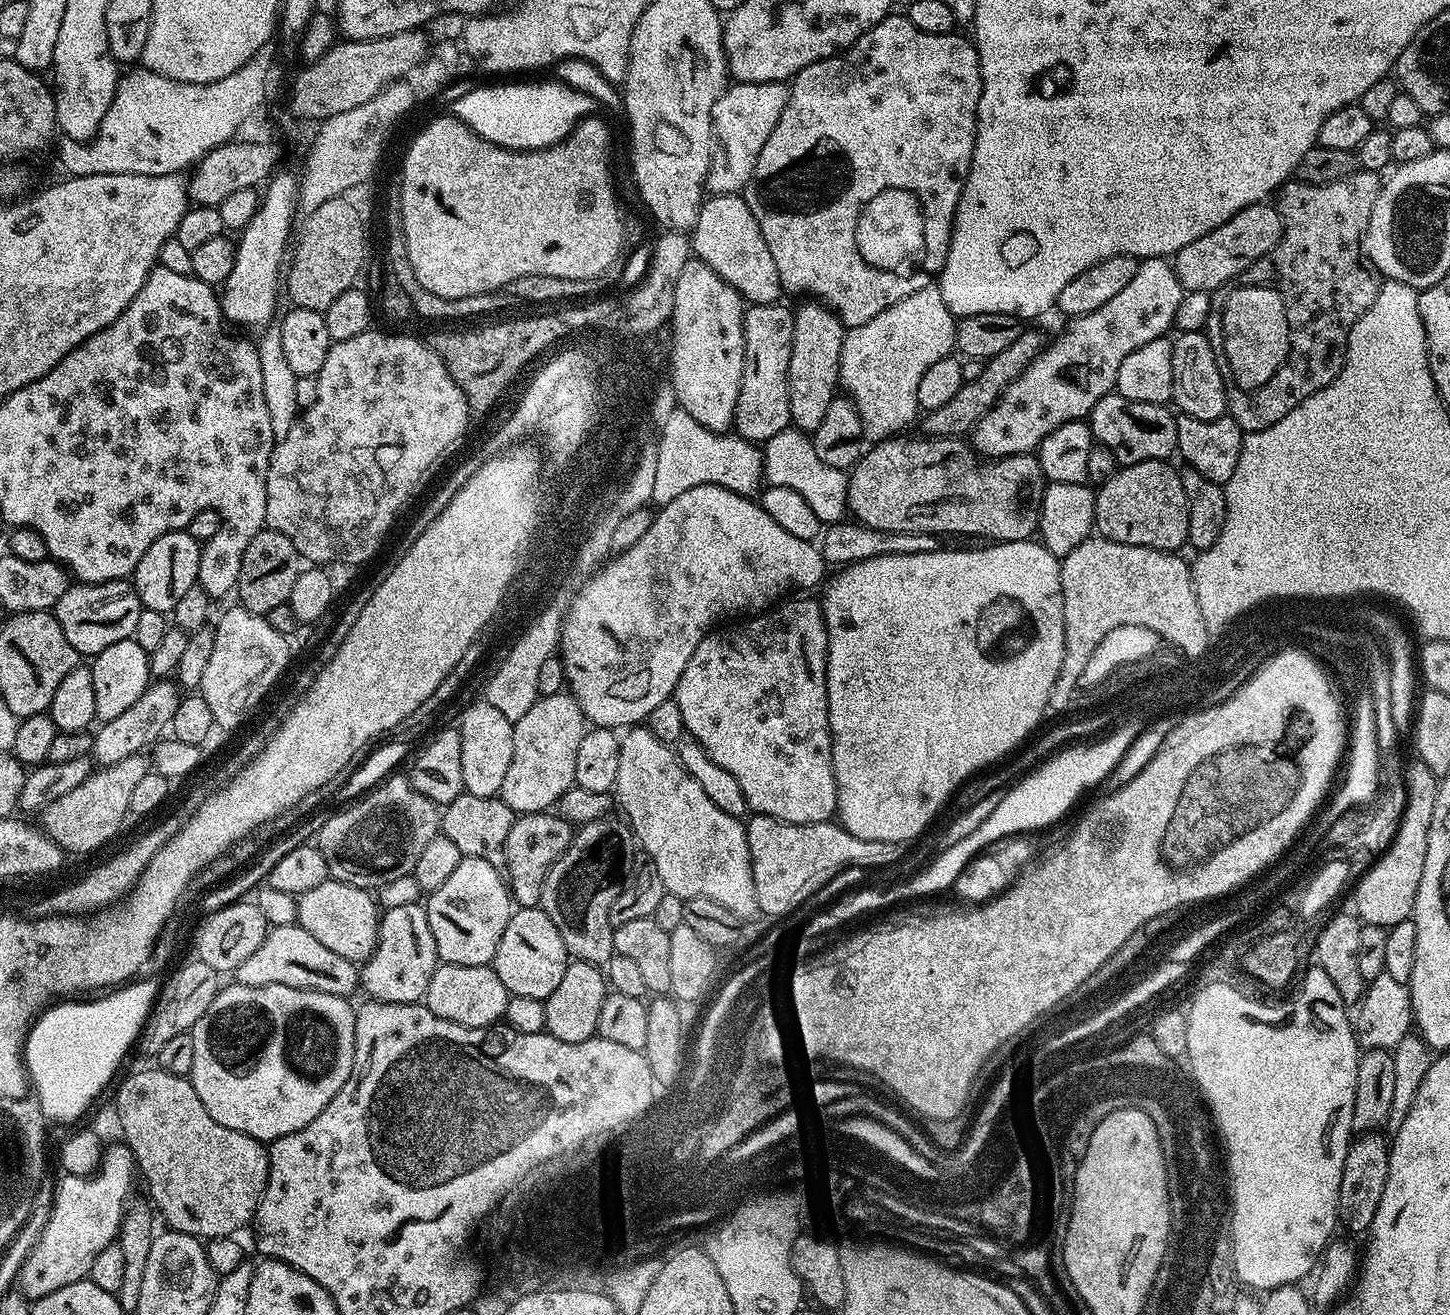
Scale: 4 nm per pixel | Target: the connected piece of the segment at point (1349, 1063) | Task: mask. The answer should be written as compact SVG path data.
M1313 967L1308 974L1308 988L1304 988L1304 1000L1300 1000L1300 1004L1296 1004L1296 1016L1292 1016L1292 1024L1288 1024L1288 1028L1284 1028L1284 1032L1276 1032L1276 1028L1268 1028L1268 1032L1248 1032L1248 1004L1244 1004L1244 1000L1240 1000L1240 996L1236 996L1236 992L1228 992L1228 988L1208 988L1204 992L1204 996L1196 998L1191 997L1188 1014L1186 1013L1186 1042L1188 1050L1186 1053L1187 1059L1192 1059L1192 1068L1190 1067L1191 1075L1194 1077L1195 1085L1199 1088L1199 1094L1206 1101L1207 1107L1210 1109L1210 1115L1216 1119L1222 1126L1222 1132L1227 1133L1227 1144L1230 1149L1230 1158L1228 1159L1228 1173L1231 1176L1231 1201L1232 1201L1232 1244L1234 1252L1234 1270L1236 1271L1235 1278L1241 1285L1245 1284L1245 1289L1256 1290L1252 1288L1264 1288L1263 1290L1271 1290L1278 1286L1286 1286L1287 1284L1299 1285L1300 1279L1307 1274L1308 1271L1317 1267L1318 1261L1324 1254L1324 1250L1333 1239L1332 1231L1338 1228L1338 1186L1342 1186L1342 1166L1346 1166L1346 1154L1348 1153L1348 1145L1354 1139L1352 1131L1352 1119L1354 1118L1354 1086L1358 1078L1358 1062L1360 1061L1361 1049L1358 1047L1358 1041L1354 1031L1354 1024L1351 1019L1344 1017L1345 1002L1338 994L1338 989L1334 987L1334 982L1330 982L1330 977L1327 976L1326 970L1318 967Z

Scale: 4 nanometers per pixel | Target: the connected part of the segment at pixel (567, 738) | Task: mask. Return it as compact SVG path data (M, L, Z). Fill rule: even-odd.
M567 691L541 695L512 725L514 755L506 769L500 799L517 814L547 812L576 783L574 765L578 763L578 746L586 731L584 711Z

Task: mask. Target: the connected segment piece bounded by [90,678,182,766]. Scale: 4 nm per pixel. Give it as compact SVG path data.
M156 678L148 685L148 689L118 718L110 718L103 721L95 729L92 737L91 759L97 765L103 766L122 762L122 758L139 756L145 750L151 749L157 740L165 735L166 729L171 725L174 718L174 710L178 710L178 702L182 695L175 679Z

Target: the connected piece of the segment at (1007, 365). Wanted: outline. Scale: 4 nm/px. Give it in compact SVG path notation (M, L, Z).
M1021 331L1018 342L1006 346L1006 350L1002 350L1002 354L987 361L982 374L978 378L965 382L958 390L958 394L954 394L954 398L950 398L950 402L946 402L946 406L938 406L938 410L933 412L924 412L918 424L919 431L926 436L967 437L975 428L976 423L998 402L998 398L1007 390L1010 382L1017 380L1026 370L1026 366L1030 366L1030 362L1034 362L1036 355L1044 349L1045 343L1046 336L1044 337L1042 333Z

